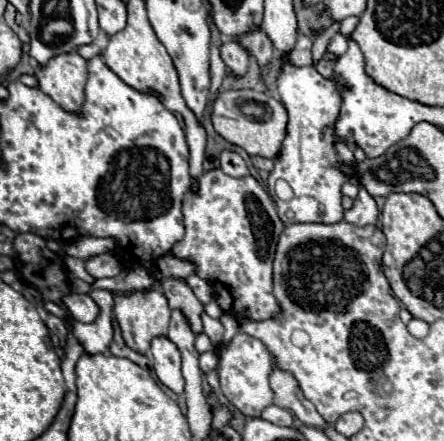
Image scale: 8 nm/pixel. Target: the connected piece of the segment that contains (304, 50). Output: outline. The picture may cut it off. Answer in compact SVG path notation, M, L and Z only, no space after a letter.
M300 35L296 45L292 47L292 53L288 53L288 61L292 61L292 65L300 65L300 67L312 65L310 47L312 47L312 39L306 35Z

